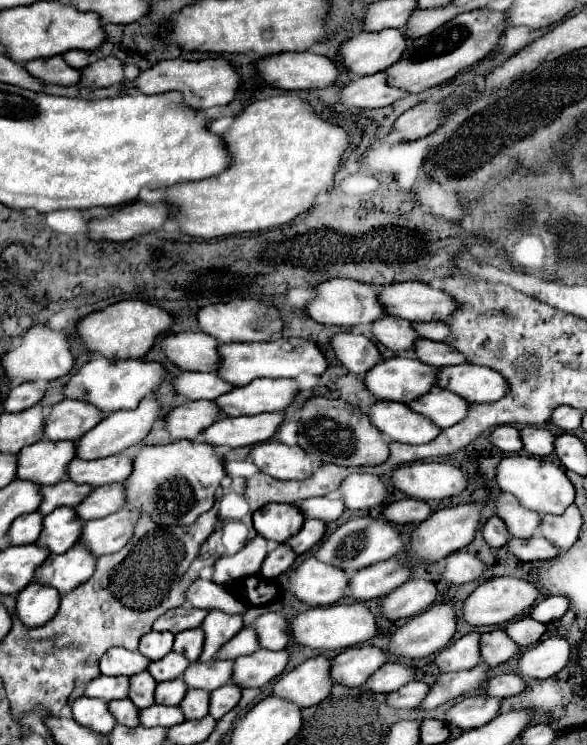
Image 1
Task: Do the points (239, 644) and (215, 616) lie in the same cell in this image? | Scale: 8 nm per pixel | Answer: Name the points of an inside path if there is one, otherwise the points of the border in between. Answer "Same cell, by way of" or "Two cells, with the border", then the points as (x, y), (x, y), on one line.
Two cells, with the border (214, 659), (221, 646), (224, 646), (244, 627)

